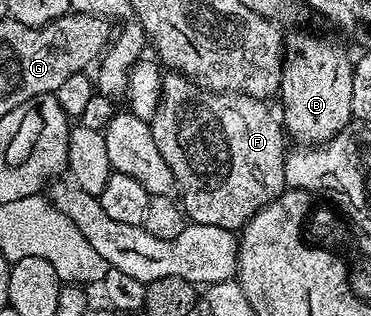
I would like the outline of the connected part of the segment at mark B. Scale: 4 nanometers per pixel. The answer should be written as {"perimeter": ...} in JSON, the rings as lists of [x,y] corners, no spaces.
{"perimeter":[[[288,33],[286,37],[286,56],[284,75],[280,80],[278,101],[284,104],[282,124],[287,136],[296,140],[300,147],[315,147],[329,141],[338,131],[342,131],[352,120],[350,95],[354,92],[352,78],[353,58],[348,58],[338,46],[324,37],[315,37],[312,33]]]}

